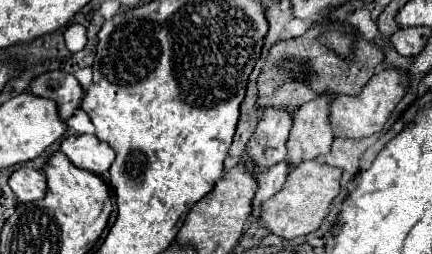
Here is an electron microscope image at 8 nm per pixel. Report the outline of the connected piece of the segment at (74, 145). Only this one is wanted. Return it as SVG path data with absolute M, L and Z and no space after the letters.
M94 134L68 136L62 142L60 152L64 152L72 160L74 166L84 168L88 172L94 172L98 176L104 174L116 158L114 150L106 142L98 140Z

